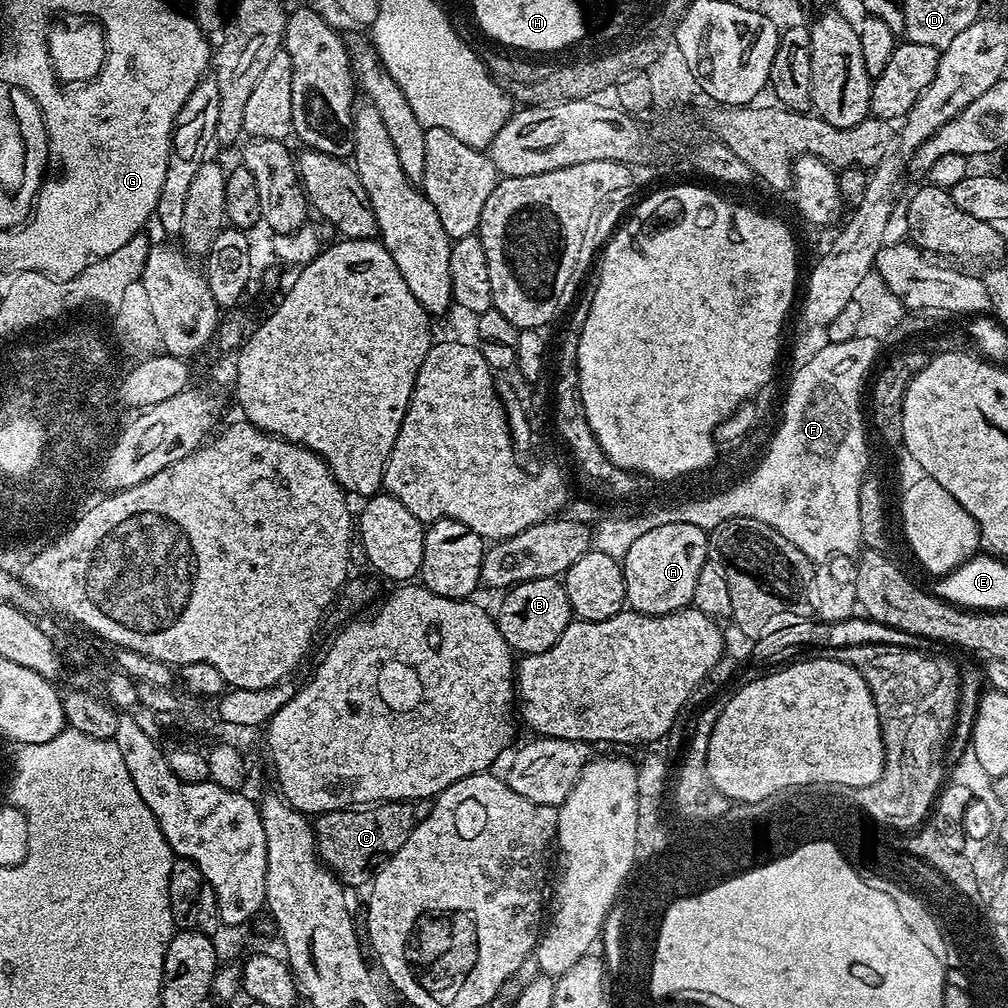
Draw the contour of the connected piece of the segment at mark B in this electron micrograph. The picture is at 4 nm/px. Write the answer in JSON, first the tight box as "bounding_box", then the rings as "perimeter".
{"bounding_box":[494,577,574,656],"perimeter":[[[557,577],[534,578],[533,581],[522,581],[520,584],[507,589],[503,596],[504,601],[501,602],[500,609],[495,609],[494,619],[502,638],[516,654],[533,656],[542,650],[550,650],[550,646],[554,646],[554,642],[558,642],[558,638],[562,638],[562,630],[566,630],[566,626],[571,624],[574,619],[570,598],[566,598],[564,585]]]}

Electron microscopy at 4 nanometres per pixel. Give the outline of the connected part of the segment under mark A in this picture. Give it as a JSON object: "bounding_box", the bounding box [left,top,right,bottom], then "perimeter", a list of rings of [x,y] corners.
{"bounding_box":[622,525,710,616],"perimeter":[[[664,525],[647,531],[642,538],[635,539],[622,559],[624,570],[624,599],[627,607],[633,612],[641,612],[643,616],[661,616],[687,608],[694,598],[694,586],[698,582],[698,574],[702,566],[710,559],[710,536],[707,531],[694,525]]]}

